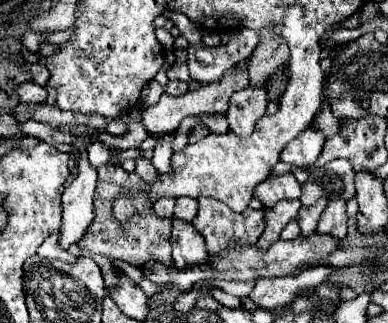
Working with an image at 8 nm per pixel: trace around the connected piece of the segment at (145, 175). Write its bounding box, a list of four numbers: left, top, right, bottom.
[135,156,157,182]

